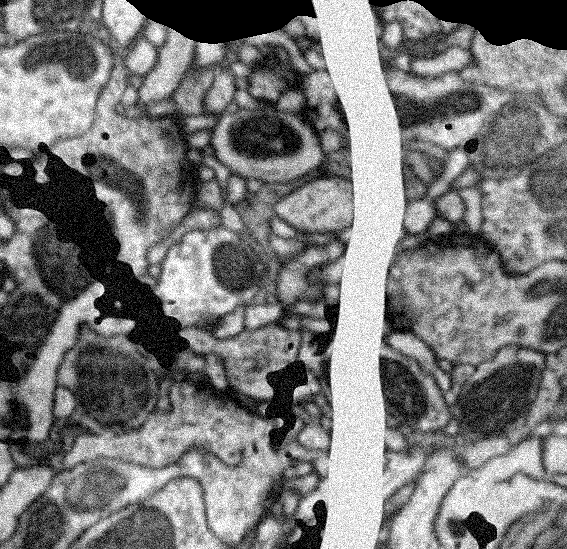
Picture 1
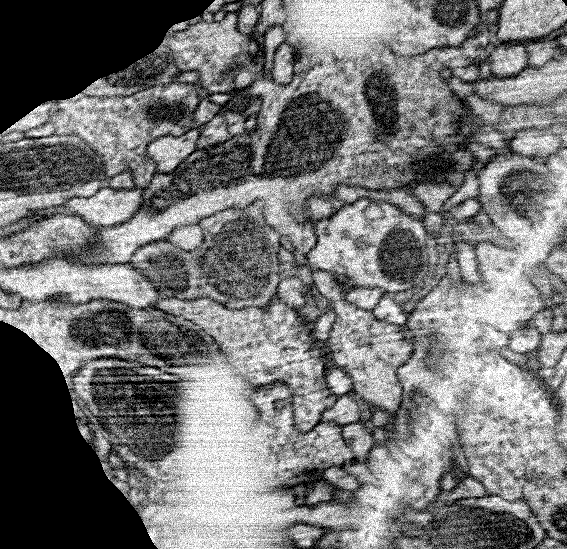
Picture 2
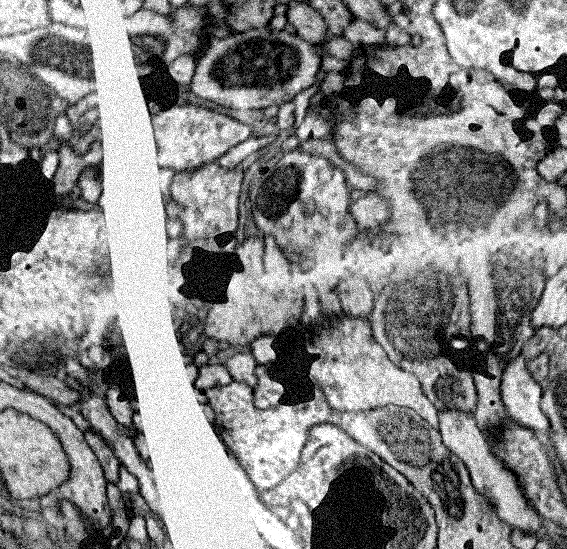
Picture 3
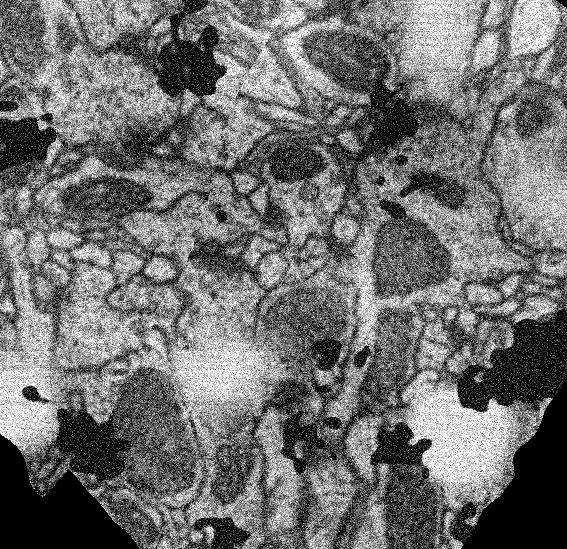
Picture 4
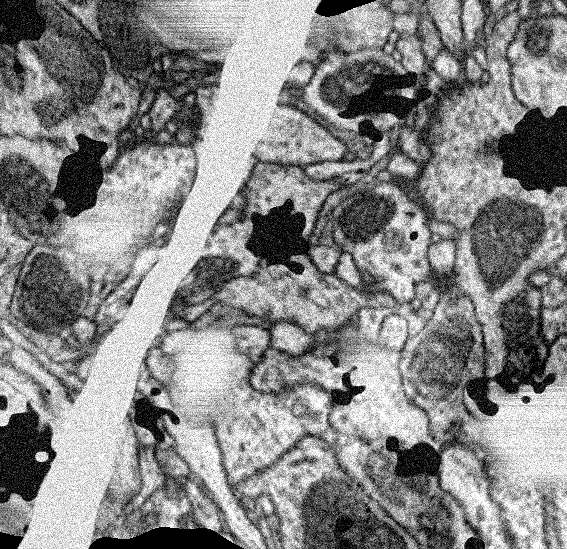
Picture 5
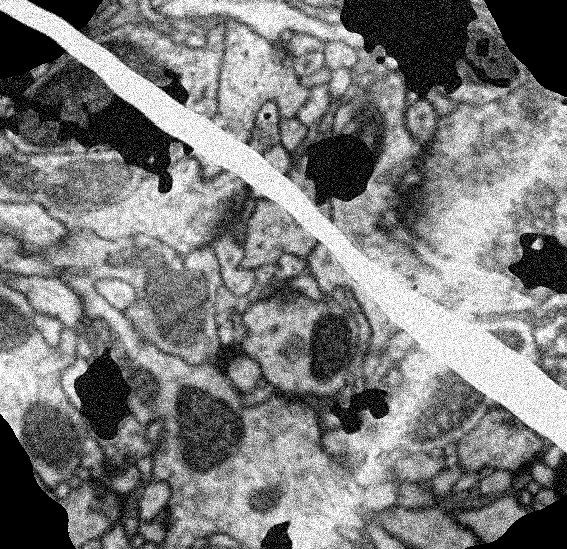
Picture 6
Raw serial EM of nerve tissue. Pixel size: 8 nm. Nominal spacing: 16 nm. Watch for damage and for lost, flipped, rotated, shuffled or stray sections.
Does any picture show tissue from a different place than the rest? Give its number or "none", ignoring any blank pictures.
none

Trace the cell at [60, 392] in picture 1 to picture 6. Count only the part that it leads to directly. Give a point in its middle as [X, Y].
[119, 294]

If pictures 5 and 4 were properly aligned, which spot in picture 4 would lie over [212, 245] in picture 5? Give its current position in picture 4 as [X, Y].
[136, 171]

